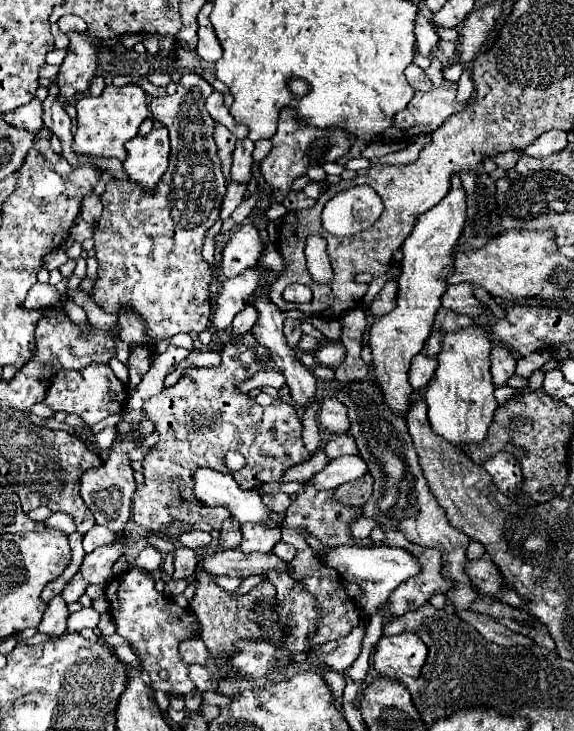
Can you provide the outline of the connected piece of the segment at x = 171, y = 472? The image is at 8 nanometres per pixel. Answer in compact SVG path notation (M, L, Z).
M246 332L246 334L230 338L222 346L220 358L222 358L222 362L212 368L188 368L186 374L174 386L164 388L158 396L152 396L150 400L144 402L144 416L148 420L152 420L156 430L160 432L158 444L152 448L152 452L142 462L146 480L142 486L136 488L136 492L132 496L132 518L136 524L144 526L146 530L160 532L162 526L170 526L172 520L182 520L188 524L208 522L208 524L212 524L214 530L220 530L222 522L230 516L230 512L226 508L210 508L210 506L200 504L192 492L190 472L196 466L208 466L218 472L224 472L224 454L228 450L236 450L246 458L244 468L238 472L232 472L234 480L244 490L252 490L256 486L256 482L260 482L260 484L280 482L288 468L308 462L312 458L312 454L306 450L306 446L302 442L302 422L300 422L300 416L294 406L290 406L288 402L278 398L276 404L270 404L264 408L248 394L238 392L242 382L252 378L258 370L266 368L266 362L270 360L268 348L260 346L260 342L256 342L256 338L252 338L252 334Z

